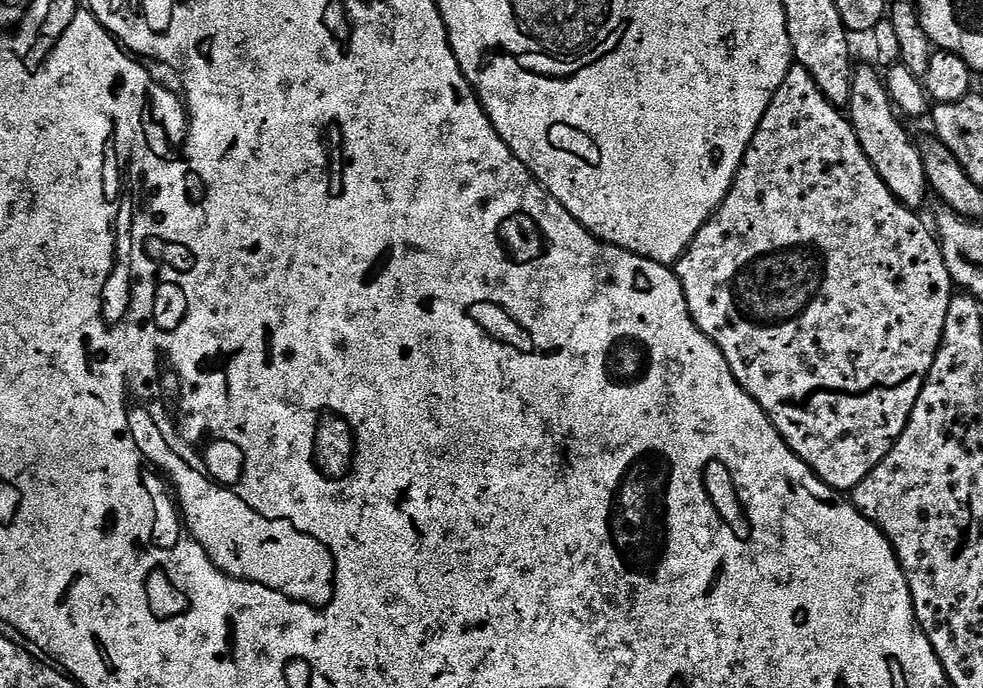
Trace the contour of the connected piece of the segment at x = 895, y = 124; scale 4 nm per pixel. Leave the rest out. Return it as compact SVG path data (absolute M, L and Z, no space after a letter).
M868 64L862 65L861 68L859 65L852 73L852 93L846 105L846 112L866 158L870 158L882 182L886 182L890 194L894 194L899 204L905 204L907 208L913 210L920 210L924 199L930 196L924 157L918 144L916 148L915 142L912 141L911 134L904 129L905 121L898 115L898 109L888 95L881 73L876 73Z

